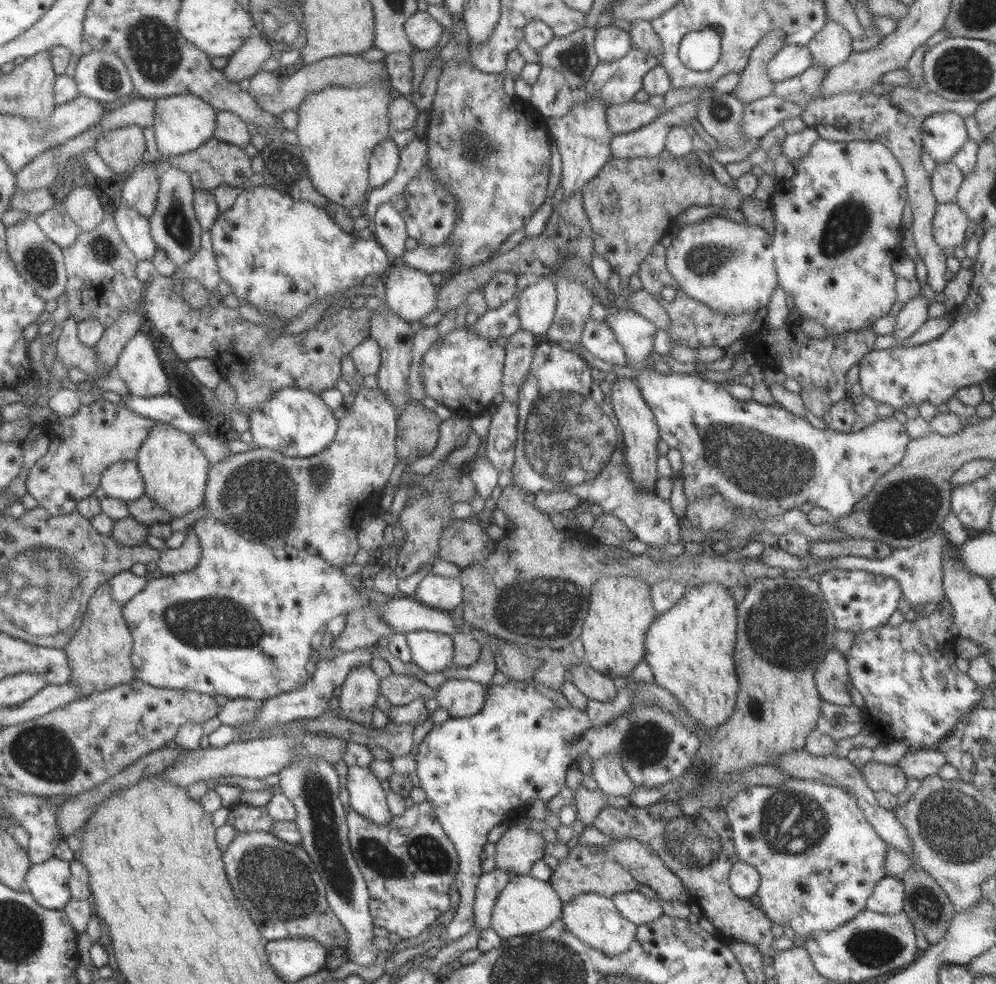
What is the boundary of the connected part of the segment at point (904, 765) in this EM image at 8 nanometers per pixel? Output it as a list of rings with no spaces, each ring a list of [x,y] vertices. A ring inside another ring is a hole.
[[[936,748],[908,750],[894,766],[910,778],[922,780],[927,776],[937,775],[938,770],[948,764],[943,752]]]

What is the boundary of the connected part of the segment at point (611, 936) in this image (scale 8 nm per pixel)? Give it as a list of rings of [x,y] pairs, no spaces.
[[[584,893],[564,903],[561,919],[574,936],[588,946],[602,951],[606,956],[618,956],[628,952],[639,927],[618,912],[611,898],[596,893]]]

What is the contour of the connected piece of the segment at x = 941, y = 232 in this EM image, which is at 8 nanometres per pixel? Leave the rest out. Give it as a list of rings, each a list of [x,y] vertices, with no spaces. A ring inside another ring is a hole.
[[[956,202],[938,203],[933,218],[934,240],[948,250],[963,245],[970,225],[968,213]]]

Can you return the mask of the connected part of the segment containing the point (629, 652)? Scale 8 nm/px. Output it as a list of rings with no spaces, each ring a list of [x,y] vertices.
[[[605,576],[597,580],[592,586],[588,616],[584,620],[581,631],[581,640],[586,652],[584,664],[612,680],[628,677],[644,660],[646,633],[652,621],[658,616],[652,608],[650,587],[637,576]]]

